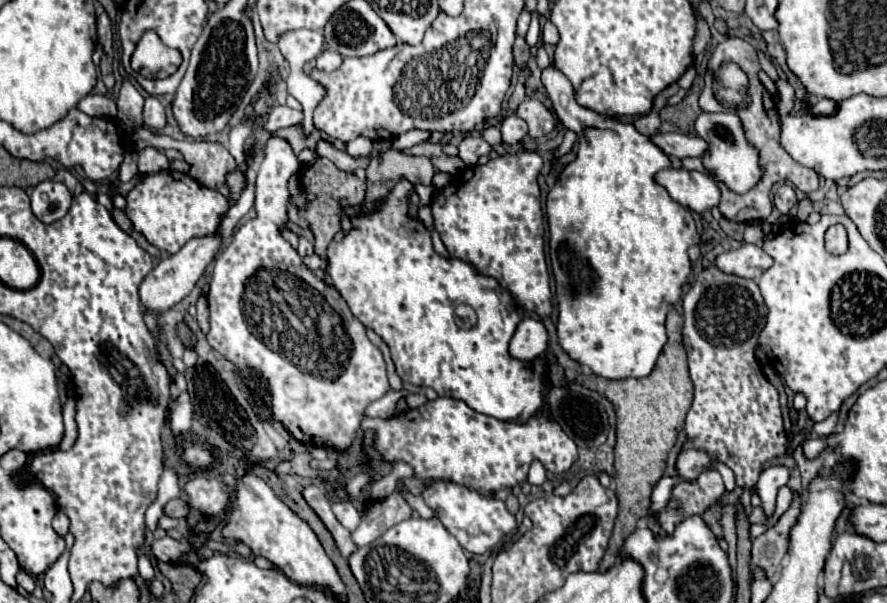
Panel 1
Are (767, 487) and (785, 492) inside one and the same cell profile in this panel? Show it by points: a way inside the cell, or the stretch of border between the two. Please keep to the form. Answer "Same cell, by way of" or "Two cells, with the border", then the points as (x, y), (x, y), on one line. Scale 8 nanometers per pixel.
Two cells, with the border (768, 518), (771, 518), (771, 516), (775, 513), (776, 499), (779, 489), (781, 489), (781, 487), (783, 486), (787, 486)

